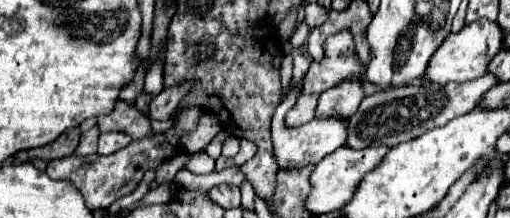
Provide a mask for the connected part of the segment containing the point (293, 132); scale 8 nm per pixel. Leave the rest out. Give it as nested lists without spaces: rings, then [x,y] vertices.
[[[297,88],[290,91],[273,115],[271,137],[273,137],[273,149],[275,149],[275,157],[277,157],[279,167],[303,167],[309,163],[319,163],[327,153],[333,153],[337,147],[347,143],[347,119],[345,117],[337,117],[337,119],[327,117],[325,120],[314,118],[307,125],[287,129],[287,125],[283,125],[285,115],[287,115],[287,106],[293,106],[299,96]]]

